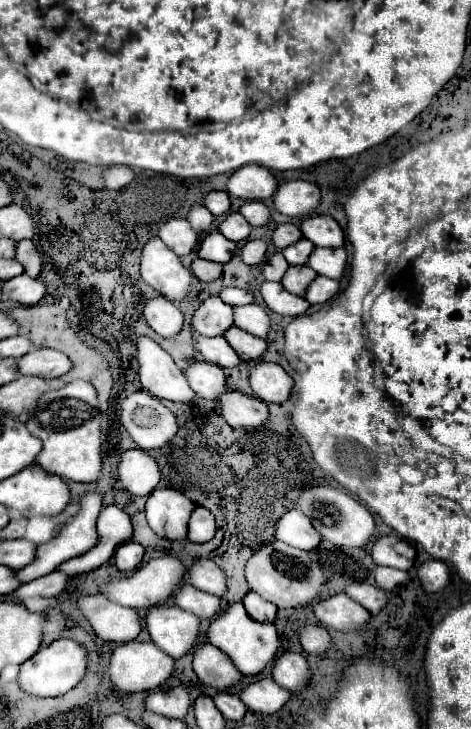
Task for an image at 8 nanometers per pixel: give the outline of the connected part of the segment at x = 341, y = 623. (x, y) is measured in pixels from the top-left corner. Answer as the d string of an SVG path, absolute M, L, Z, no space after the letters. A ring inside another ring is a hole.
M346 593L320 601L314 607L314 613L324 627L330 627L342 633L364 627L372 617L360 603L352 601Z

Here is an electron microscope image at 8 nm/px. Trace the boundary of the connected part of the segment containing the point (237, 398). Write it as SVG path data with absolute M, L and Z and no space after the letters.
M230 391L226 397L222 397L222 415L228 425L244 431L256 431L270 419L270 411L264 401L242 395L238 391Z

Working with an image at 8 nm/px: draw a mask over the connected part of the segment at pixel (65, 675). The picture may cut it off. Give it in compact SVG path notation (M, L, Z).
M58 639L46 647L42 647L34 657L20 665L20 687L38 697L58 697L74 689L88 669L88 653L86 649L72 639Z

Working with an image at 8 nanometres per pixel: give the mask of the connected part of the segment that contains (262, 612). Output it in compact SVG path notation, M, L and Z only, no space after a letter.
M250 591L244 597L244 607L248 611L248 615L260 623L274 623L276 621L276 605L268 603L266 599L262 599L258 593Z

